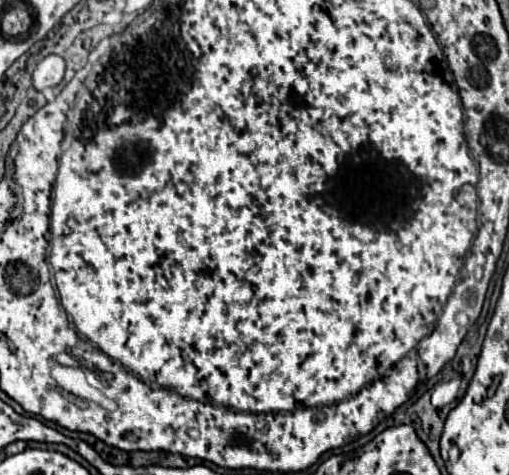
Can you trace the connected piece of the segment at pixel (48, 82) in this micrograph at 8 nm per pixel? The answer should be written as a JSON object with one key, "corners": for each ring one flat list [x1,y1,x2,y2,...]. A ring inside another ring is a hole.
{"corners":[[46,56,34,70,32,82,38,92,46,88,56,88,64,78,64,60,60,56]]}

